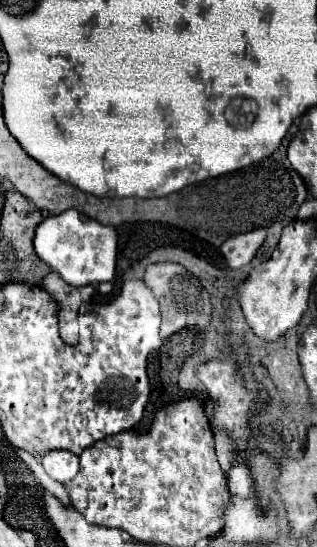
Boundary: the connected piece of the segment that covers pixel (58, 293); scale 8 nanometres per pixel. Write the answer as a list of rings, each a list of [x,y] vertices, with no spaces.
[[[50,272],[40,282],[40,288],[56,302],[58,318],[60,318],[60,336],[66,344],[78,342],[78,308],[84,300],[90,300],[96,292],[94,286],[70,286],[66,284],[60,274]]]

